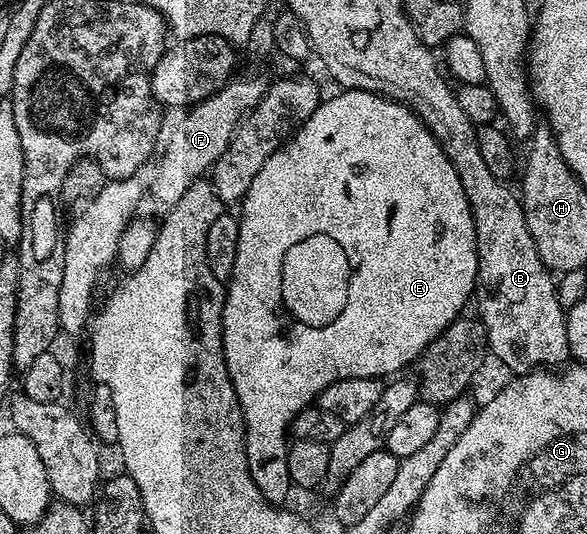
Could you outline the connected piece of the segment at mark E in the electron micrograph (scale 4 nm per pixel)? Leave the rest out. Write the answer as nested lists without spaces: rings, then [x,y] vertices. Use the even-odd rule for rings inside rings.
[[[340,89],[337,90],[337,92],[337,95],[332,95],[329,99],[327,96],[327,98],[321,101],[318,105],[318,109],[314,109],[314,113],[311,117],[308,118],[301,127],[296,128],[291,138],[281,142],[277,151],[266,161],[266,165],[262,165],[262,169],[258,169],[258,177],[254,177],[254,181],[250,181],[250,189],[244,194],[244,198],[238,207],[238,218],[240,220],[240,228],[238,229],[238,254],[234,256],[232,277],[227,280],[226,283],[224,316],[222,317],[222,325],[224,326],[224,360],[228,366],[230,381],[234,385],[236,402],[240,404],[240,414],[244,421],[244,452],[246,453],[246,461],[248,462],[248,472],[254,481],[254,485],[258,485],[258,493],[262,493],[264,500],[273,505],[287,504],[284,502],[288,499],[288,490],[293,490],[294,487],[291,477],[288,476],[288,449],[290,446],[290,428],[295,419],[295,415],[299,413],[299,411],[313,406],[313,404],[319,400],[322,389],[326,389],[326,385],[330,385],[334,381],[349,379],[350,377],[370,377],[371,379],[392,377],[397,373],[403,372],[400,371],[403,367],[410,366],[411,368],[413,364],[419,360],[427,347],[431,345],[431,343],[438,338],[452,322],[461,318],[463,311],[460,310],[462,310],[467,303],[469,306],[470,300],[473,298],[476,289],[478,249],[476,248],[476,230],[474,229],[474,217],[470,209],[470,201],[462,189],[462,181],[458,177],[454,165],[446,157],[446,153],[441,149],[438,140],[434,138],[430,129],[406,106],[406,104],[400,103],[396,99],[389,98],[387,95],[379,95],[377,91]]]

